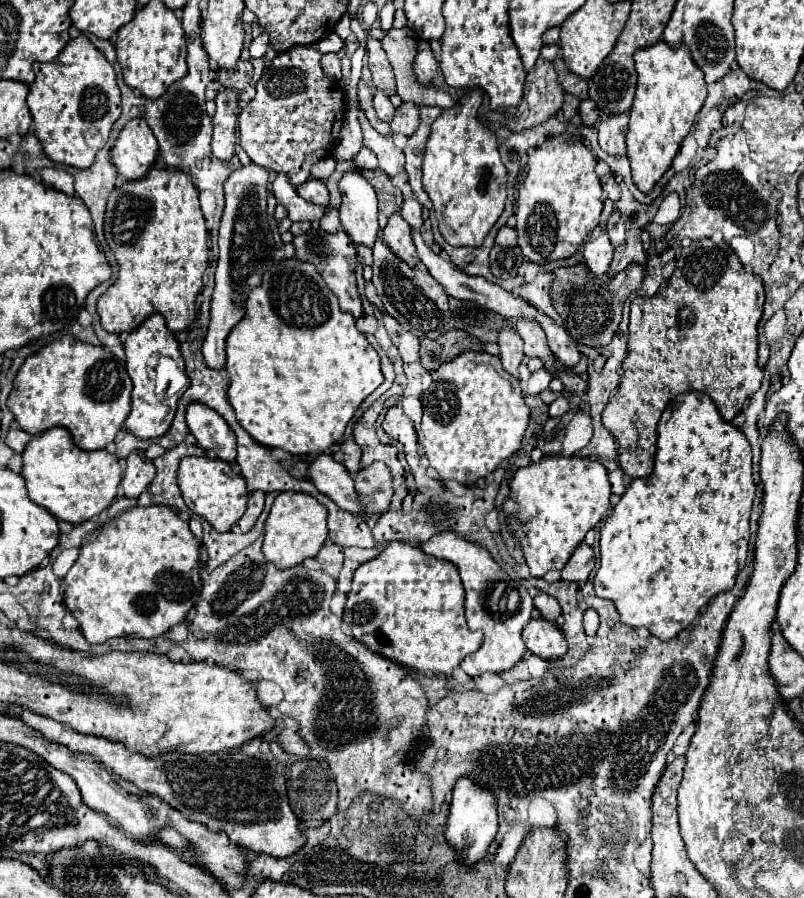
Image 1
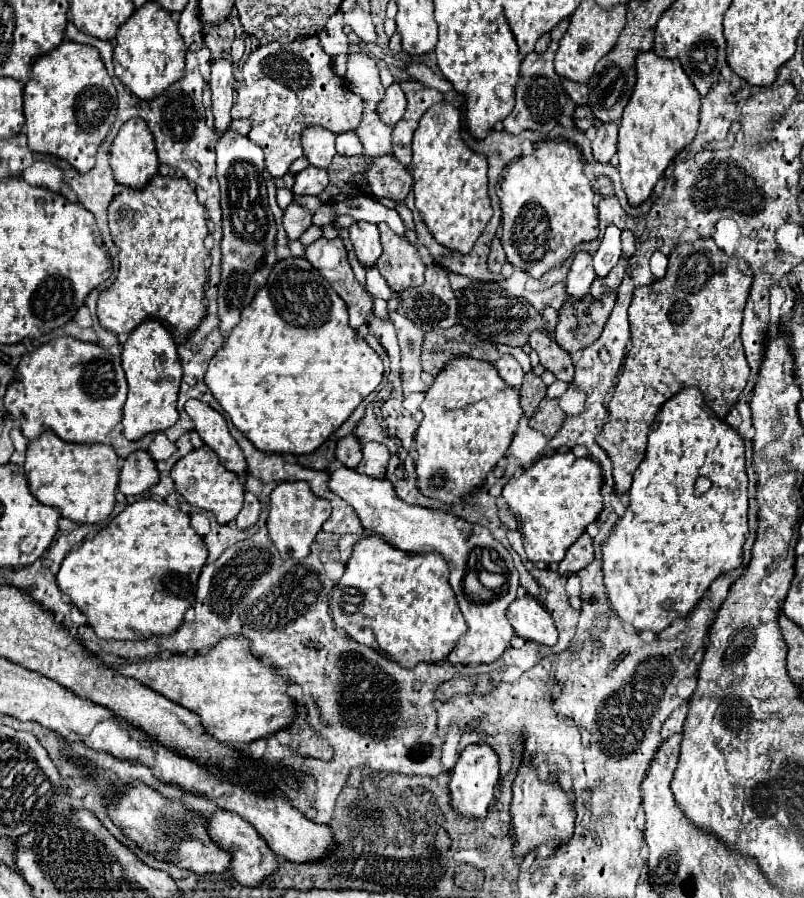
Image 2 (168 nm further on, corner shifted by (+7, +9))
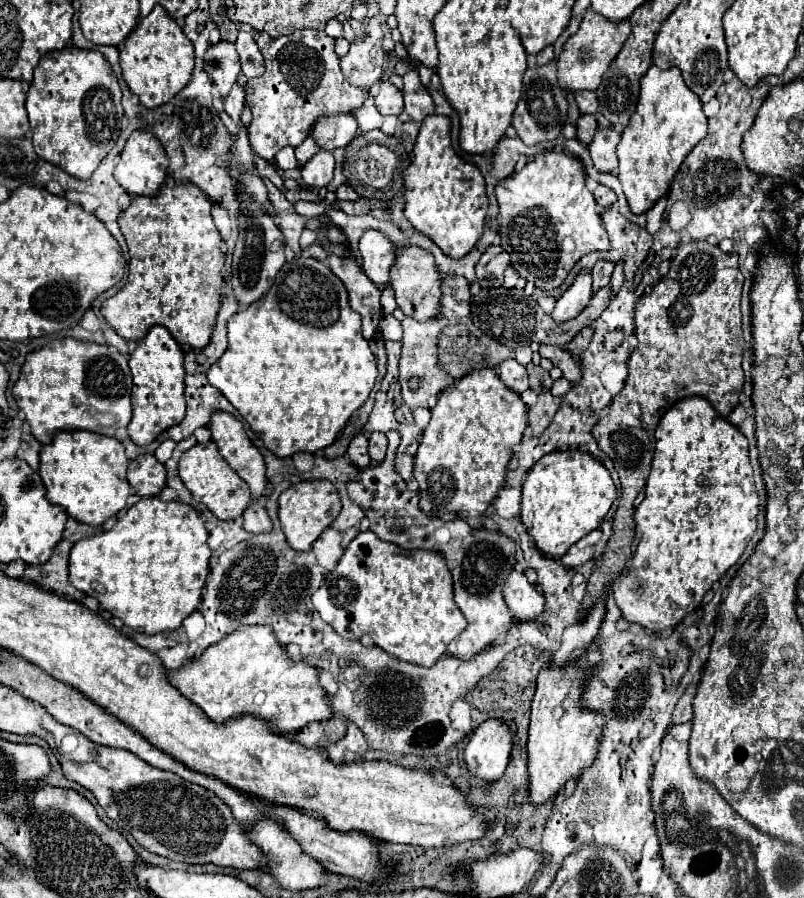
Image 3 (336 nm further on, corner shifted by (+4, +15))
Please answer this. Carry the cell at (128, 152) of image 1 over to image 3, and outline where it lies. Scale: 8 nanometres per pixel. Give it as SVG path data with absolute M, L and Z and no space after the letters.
M138 128L126 140L124 150L120 154L120 162L114 170L114 176L116 176L118 184L128 194L132 194L132 196L150 196L150 194L156 194L158 188L164 184L166 170L168 170L168 156L166 156L160 140L154 138L152 132Z

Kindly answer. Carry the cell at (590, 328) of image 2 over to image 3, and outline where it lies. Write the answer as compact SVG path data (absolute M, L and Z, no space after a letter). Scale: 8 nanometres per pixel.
M584 328L584 330L580 330L580 332L568 342L566 350L568 350L572 356L578 356L580 352L584 352L584 350L588 348L588 344L590 344L590 340L592 340L592 334L594 334L592 328Z

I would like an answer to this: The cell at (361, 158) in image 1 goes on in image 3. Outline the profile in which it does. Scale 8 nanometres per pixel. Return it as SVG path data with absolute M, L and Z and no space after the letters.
M328 116L316 120L310 134L324 150L332 150L350 144L358 136L358 122L354 116Z

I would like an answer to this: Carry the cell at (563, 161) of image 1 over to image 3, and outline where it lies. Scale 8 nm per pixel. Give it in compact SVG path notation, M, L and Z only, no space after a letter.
M544 150L534 156L520 172L504 178L496 186L496 198L500 206L500 236L502 248L510 254L510 266L534 282L542 290L552 290L564 282L572 266L592 250L608 250L608 234L602 226L598 204L594 194L584 184L584 166L582 162L566 152Z

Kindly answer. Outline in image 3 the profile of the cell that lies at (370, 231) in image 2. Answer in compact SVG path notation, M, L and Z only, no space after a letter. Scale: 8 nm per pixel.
M366 230L360 238L360 256L362 256L362 270L366 276L384 288L390 282L388 270L394 260L394 246L380 230Z

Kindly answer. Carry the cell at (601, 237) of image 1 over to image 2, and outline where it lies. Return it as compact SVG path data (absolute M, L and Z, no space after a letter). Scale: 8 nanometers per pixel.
M577 252L575 258L573 258L565 290L575 300L581 300L583 296L587 296L589 288L595 280L595 272L591 270L591 258L593 256L587 254L587 252Z

